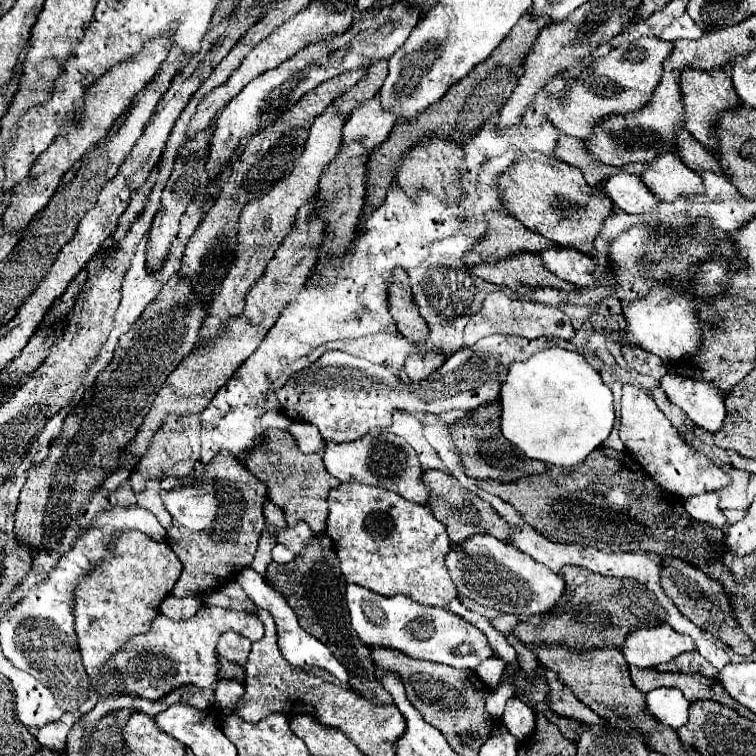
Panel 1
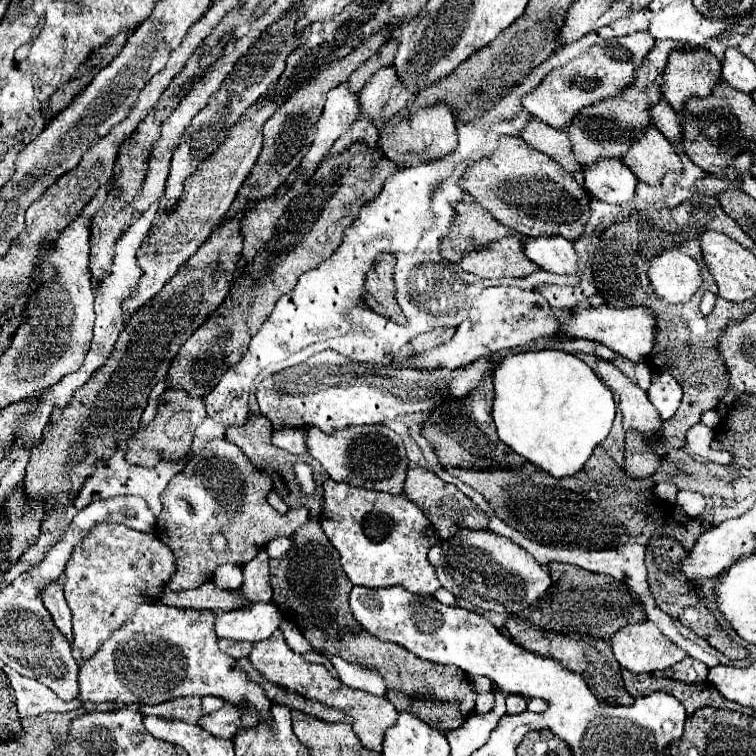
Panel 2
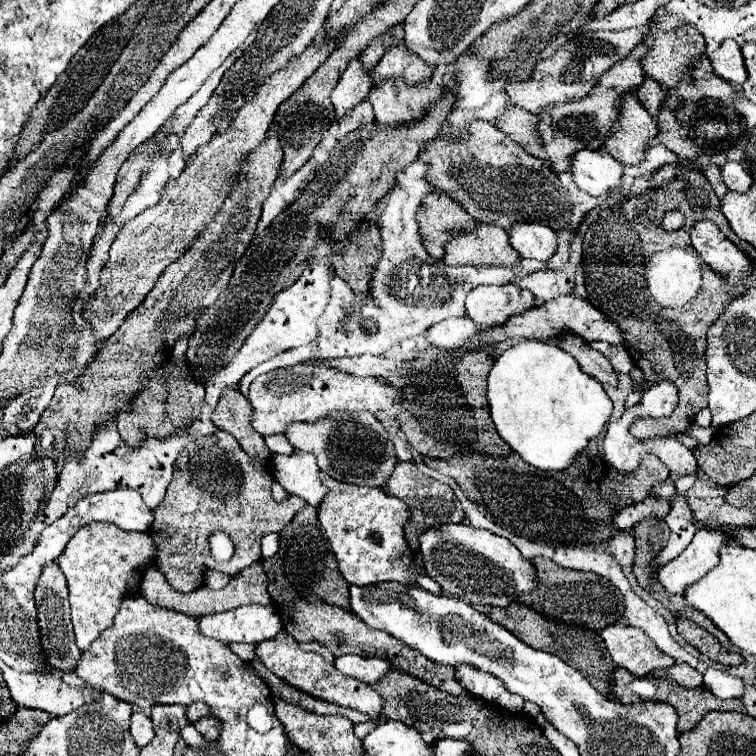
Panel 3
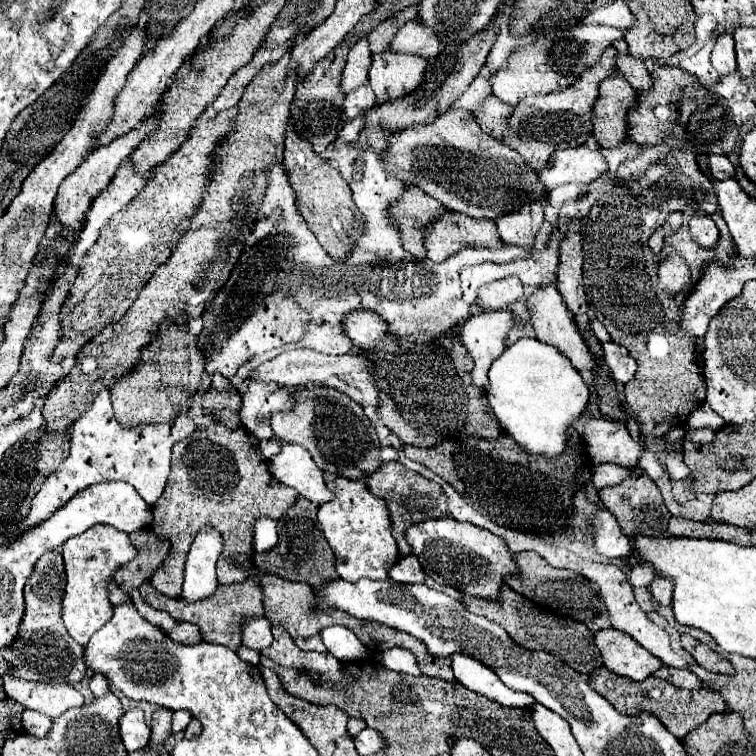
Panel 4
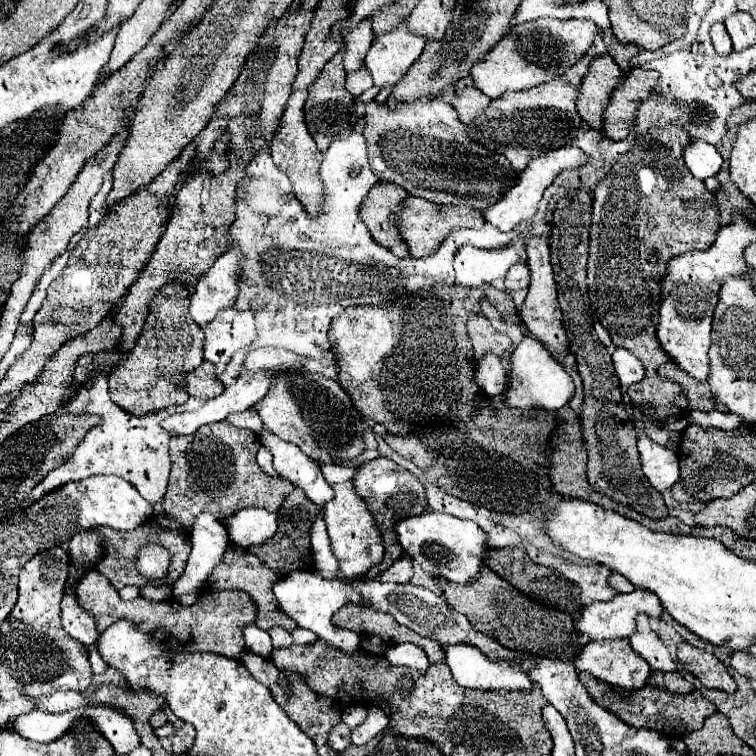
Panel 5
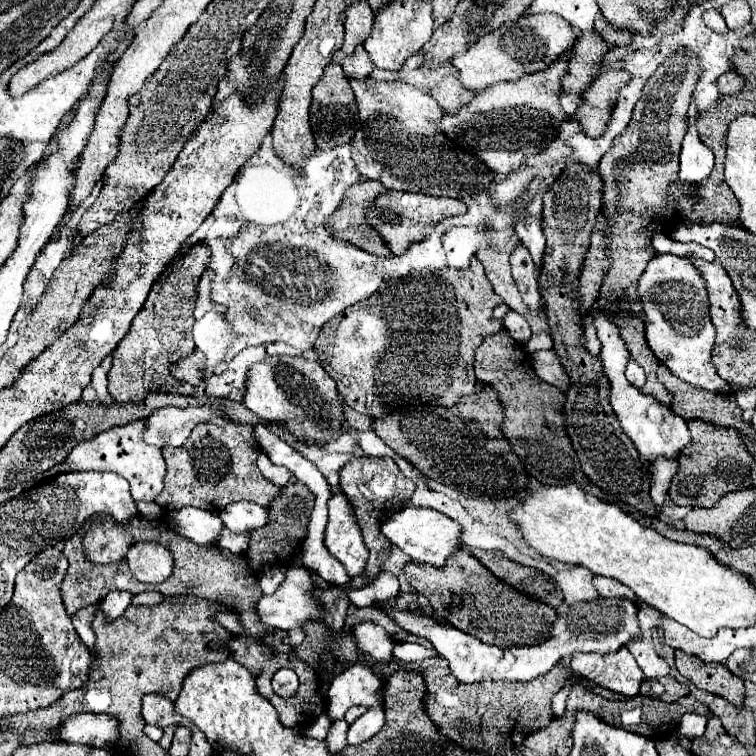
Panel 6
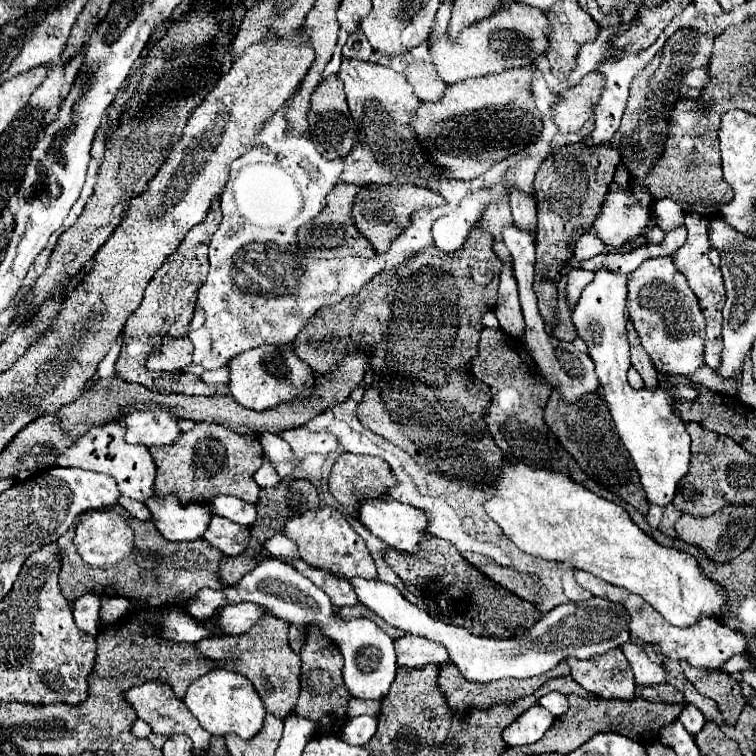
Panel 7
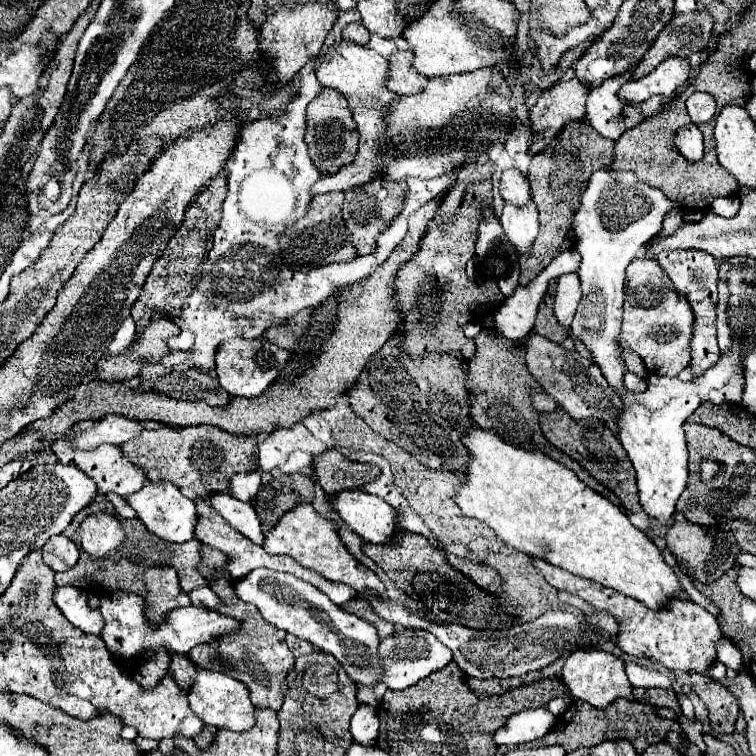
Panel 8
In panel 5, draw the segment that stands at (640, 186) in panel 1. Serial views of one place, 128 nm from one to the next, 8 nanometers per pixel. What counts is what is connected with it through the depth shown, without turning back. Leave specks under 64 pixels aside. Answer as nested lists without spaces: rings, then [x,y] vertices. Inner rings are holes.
[[[566,146],[566,148],[558,148],[558,150],[550,150],[548,154],[544,156],[538,156],[536,160],[532,160],[514,180],[512,188],[496,202],[492,204],[490,208],[486,208],[482,214],[486,218],[488,224],[496,226],[498,230],[502,232],[510,232],[516,224],[524,222],[524,220],[530,220],[536,210],[538,210],[538,202],[542,200],[542,194],[544,190],[552,184],[552,178],[556,174],[560,174],[562,170],[572,170],[572,168],[578,168],[580,164],[584,164],[588,160],[588,156],[580,150],[580,148],[574,148],[574,146]]]

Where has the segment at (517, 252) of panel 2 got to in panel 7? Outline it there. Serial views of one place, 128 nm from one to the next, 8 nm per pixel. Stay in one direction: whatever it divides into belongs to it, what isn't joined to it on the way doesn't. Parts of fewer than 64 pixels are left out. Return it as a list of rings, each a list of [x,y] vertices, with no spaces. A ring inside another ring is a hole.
[[[386,184],[386,186],[364,186],[356,194],[352,204],[352,216],[356,228],[366,236],[372,244],[374,252],[384,254],[390,248],[390,242],[410,224],[410,214],[422,206],[442,206],[446,200],[434,194],[428,188],[420,188],[414,184]]]

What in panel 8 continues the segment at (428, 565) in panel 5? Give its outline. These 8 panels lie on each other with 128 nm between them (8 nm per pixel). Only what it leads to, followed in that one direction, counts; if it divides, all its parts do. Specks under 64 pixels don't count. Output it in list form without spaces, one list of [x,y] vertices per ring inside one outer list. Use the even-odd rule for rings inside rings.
[[[344,490],[328,496],[328,504],[364,542],[388,542],[392,532],[398,532],[394,524],[396,512],[378,496],[368,496],[360,490]]]

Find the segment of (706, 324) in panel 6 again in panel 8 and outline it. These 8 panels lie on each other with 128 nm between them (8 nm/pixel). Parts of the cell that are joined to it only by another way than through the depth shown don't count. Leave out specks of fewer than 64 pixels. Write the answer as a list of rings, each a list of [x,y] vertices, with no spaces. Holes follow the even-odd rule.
[[[634,258],[626,268],[624,284],[624,320],[616,342],[638,354],[650,374],[678,376],[690,360],[692,308],[688,300],[670,288],[672,282],[654,258]]]

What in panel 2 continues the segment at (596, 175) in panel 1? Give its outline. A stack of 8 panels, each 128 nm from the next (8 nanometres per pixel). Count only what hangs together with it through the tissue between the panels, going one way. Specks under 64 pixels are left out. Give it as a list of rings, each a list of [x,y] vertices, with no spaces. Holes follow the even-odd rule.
[[[530,118],[520,130],[520,138],[524,138],[538,152],[556,160],[566,172],[582,170],[582,166],[572,160],[572,148],[568,148],[568,136],[564,136],[562,130],[556,130],[538,118]]]

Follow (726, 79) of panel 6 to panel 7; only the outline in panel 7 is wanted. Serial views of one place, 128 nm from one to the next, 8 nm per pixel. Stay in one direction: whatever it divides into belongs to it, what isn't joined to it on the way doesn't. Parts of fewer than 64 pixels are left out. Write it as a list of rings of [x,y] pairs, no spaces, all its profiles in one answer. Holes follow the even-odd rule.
[[[698,68],[698,70],[690,70],[688,76],[682,76],[682,86],[686,88],[704,88],[706,84],[710,84],[710,78],[708,78],[708,72],[704,68]]]

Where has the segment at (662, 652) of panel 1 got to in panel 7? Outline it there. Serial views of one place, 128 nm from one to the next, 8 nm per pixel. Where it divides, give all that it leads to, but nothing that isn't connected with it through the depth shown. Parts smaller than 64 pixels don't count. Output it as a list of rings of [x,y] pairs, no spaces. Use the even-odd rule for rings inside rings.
[[[614,648],[602,656],[592,656],[588,660],[568,658],[566,662],[570,666],[570,678],[594,696],[606,700],[634,698],[636,682],[620,648]]]

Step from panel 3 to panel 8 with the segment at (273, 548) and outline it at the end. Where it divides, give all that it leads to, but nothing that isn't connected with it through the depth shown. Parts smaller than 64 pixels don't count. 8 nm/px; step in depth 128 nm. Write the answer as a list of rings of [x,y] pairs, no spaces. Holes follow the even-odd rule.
[[[216,494],[212,496],[212,506],[230,522],[232,528],[236,528],[242,536],[248,540],[262,544],[262,530],[260,520],[256,516],[256,510],[248,502],[240,502],[228,494]]]

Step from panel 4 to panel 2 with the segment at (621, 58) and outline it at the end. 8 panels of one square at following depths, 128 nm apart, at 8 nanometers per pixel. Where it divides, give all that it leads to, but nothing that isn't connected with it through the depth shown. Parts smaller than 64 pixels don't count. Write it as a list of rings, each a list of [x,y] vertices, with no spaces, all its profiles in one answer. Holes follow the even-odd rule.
[[[660,98],[658,104],[654,104],[650,108],[652,112],[652,124],[656,124],[656,128],[660,128],[660,132],[672,142],[680,142],[682,138],[682,130],[680,130],[680,124],[678,124],[678,114],[670,108],[668,100],[666,98]]]

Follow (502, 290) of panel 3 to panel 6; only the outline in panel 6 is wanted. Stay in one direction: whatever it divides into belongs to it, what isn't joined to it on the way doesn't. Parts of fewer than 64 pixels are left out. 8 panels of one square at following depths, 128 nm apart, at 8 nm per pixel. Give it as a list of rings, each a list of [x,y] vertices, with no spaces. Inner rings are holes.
[[[516,244],[510,254],[510,266],[512,276],[518,284],[518,290],[522,294],[522,300],[530,308],[542,306],[542,296],[538,292],[538,278],[536,278],[536,264],[532,262],[532,256],[524,244]]]

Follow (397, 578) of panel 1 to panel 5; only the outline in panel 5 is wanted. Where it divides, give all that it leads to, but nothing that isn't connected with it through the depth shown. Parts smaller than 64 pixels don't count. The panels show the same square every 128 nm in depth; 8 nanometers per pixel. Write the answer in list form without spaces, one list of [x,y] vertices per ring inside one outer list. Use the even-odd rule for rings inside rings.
[[[352,482],[334,484],[332,488],[336,496],[324,506],[324,522],[328,526],[332,552],[340,562],[340,572],[344,574],[344,578],[354,578],[368,572],[368,568],[376,566],[376,562],[384,558],[384,542],[380,540],[380,532],[372,520],[372,514],[368,512],[368,508],[364,508],[360,496],[356,496]]]

